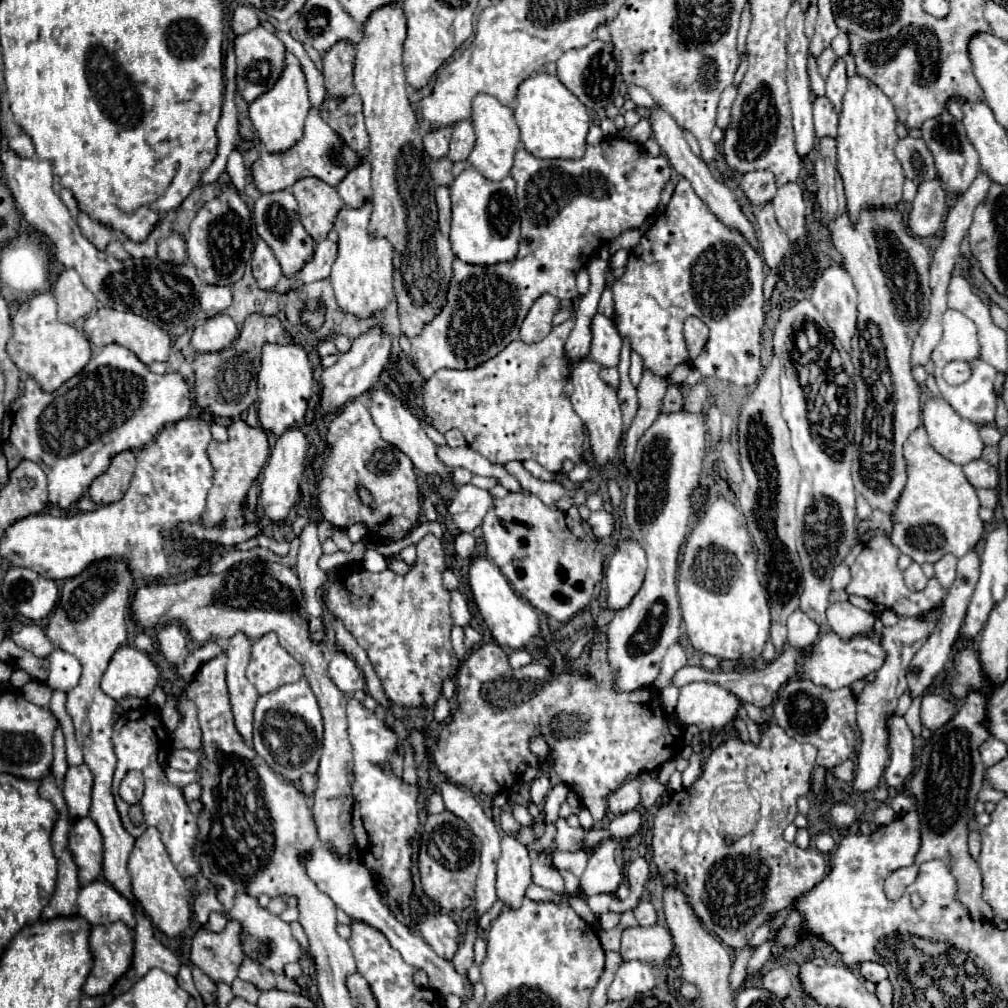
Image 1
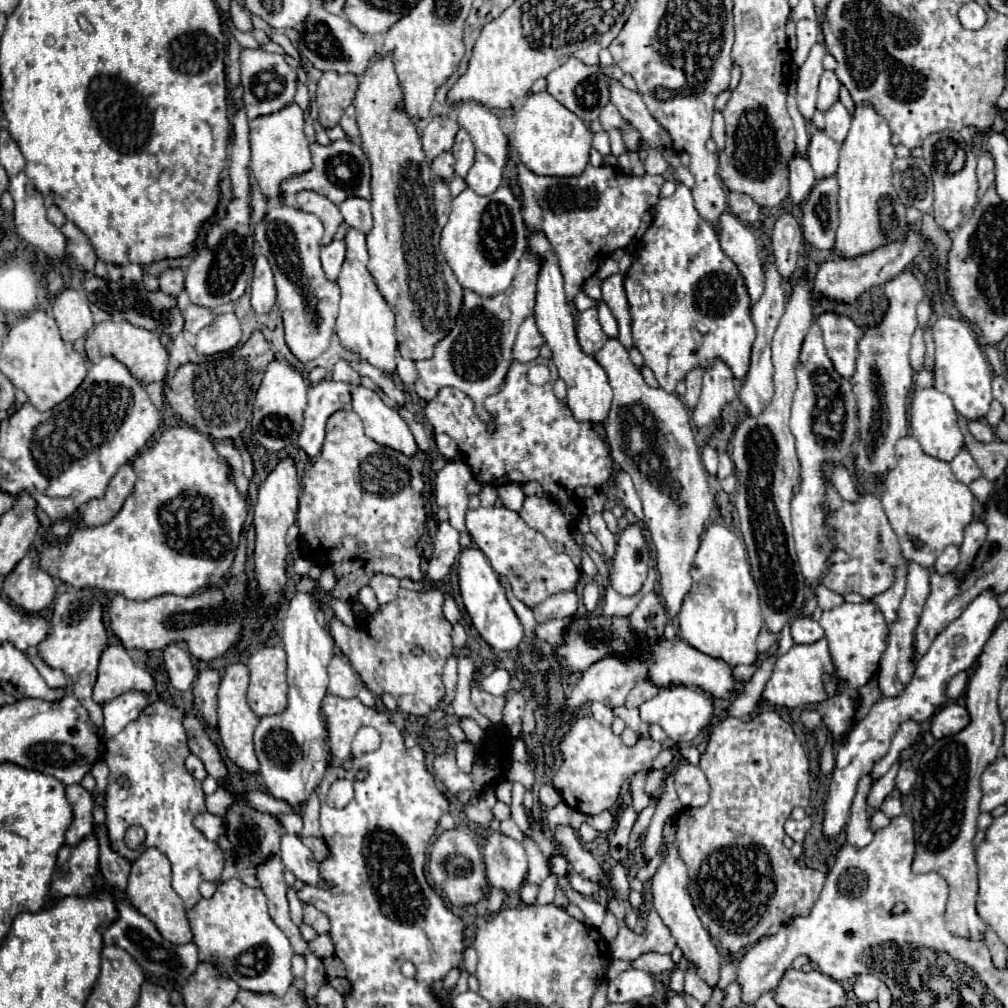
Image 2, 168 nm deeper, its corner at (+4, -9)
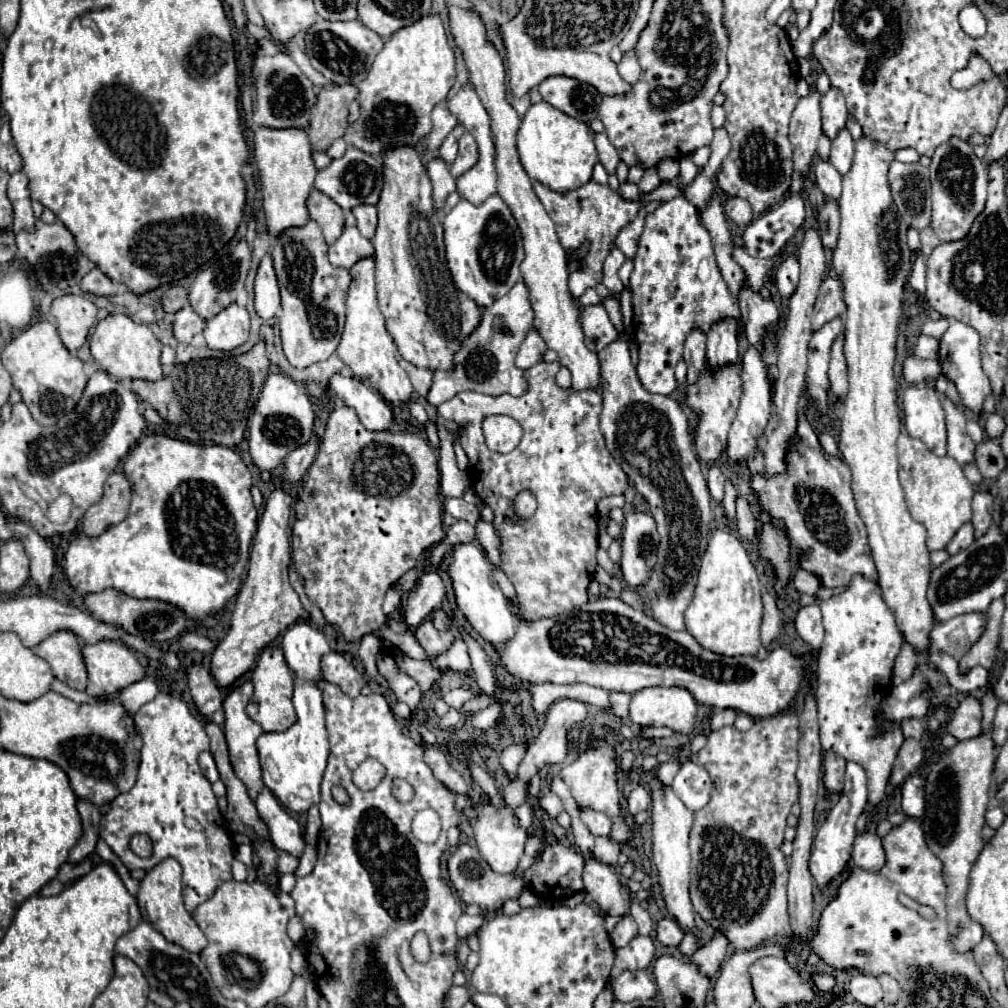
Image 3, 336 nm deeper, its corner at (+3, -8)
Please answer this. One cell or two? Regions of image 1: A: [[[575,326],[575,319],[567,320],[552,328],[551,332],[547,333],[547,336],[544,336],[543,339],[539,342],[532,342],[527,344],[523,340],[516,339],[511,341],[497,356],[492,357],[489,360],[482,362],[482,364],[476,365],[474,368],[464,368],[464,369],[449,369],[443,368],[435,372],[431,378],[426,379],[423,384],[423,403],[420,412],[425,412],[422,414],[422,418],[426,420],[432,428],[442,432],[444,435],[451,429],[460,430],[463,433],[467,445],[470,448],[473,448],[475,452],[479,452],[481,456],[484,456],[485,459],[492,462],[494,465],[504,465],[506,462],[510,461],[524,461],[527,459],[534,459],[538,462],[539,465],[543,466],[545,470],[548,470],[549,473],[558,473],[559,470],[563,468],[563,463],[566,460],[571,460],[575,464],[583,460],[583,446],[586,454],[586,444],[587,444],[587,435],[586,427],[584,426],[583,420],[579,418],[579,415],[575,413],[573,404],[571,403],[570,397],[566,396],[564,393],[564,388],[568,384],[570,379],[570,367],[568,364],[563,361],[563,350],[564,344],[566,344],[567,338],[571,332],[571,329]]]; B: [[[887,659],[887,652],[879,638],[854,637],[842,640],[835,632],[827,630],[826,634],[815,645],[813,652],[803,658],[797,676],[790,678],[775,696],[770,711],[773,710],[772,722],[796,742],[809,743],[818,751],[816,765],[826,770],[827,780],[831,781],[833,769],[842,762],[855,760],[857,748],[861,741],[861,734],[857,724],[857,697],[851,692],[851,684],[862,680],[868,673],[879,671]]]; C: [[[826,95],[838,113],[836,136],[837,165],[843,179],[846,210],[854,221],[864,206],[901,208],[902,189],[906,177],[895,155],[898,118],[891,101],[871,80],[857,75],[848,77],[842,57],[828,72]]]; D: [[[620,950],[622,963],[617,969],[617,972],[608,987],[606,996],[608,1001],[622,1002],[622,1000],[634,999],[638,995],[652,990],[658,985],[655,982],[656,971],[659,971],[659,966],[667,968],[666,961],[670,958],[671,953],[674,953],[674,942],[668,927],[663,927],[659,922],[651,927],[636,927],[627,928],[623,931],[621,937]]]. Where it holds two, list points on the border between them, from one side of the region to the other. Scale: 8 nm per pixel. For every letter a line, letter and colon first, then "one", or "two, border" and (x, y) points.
A: one
B: two, border (797, 676), (808, 678), (814, 683), (830, 689), (837, 689), (841, 686), (849, 687)
C: two, border (848, 77), (842, 95), (838, 113)
D: two, border (622, 963), (631, 959), (637, 959), (656, 970)

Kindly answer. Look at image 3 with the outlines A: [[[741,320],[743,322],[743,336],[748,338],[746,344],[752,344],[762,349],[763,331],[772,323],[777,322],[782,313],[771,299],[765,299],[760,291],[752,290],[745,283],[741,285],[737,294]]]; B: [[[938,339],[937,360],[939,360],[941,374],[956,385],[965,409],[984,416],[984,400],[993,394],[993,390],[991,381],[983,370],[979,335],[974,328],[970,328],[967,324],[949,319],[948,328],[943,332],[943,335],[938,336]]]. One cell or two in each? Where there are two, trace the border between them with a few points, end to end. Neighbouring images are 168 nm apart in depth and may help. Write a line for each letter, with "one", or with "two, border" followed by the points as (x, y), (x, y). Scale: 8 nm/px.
A: one
B: one

